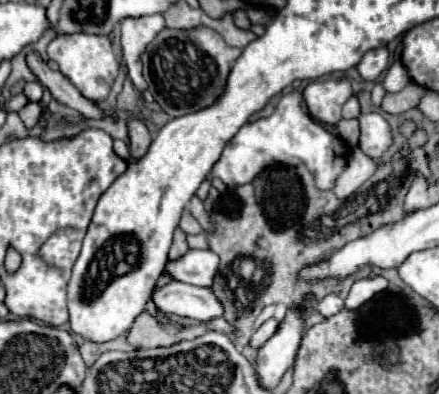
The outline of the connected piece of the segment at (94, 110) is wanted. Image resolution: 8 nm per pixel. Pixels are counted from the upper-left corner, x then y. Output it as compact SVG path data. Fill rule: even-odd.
M29 54L27 56L27 64L33 70L33 74L41 80L41 84L45 88L51 90L53 98L57 98L61 104L81 112L85 118L93 118L93 120L101 120L105 118L105 112L89 98L85 98L61 72L51 70L41 58L39 54Z

